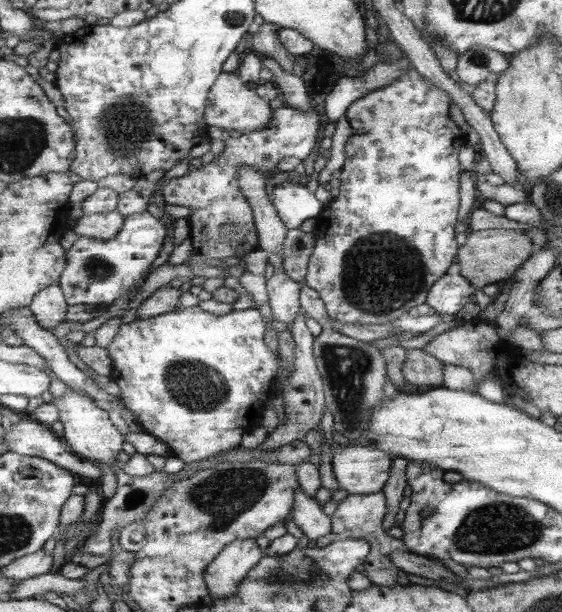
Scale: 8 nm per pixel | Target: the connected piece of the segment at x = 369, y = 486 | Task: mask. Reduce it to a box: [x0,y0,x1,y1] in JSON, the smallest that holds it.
[327,438,393,494]

